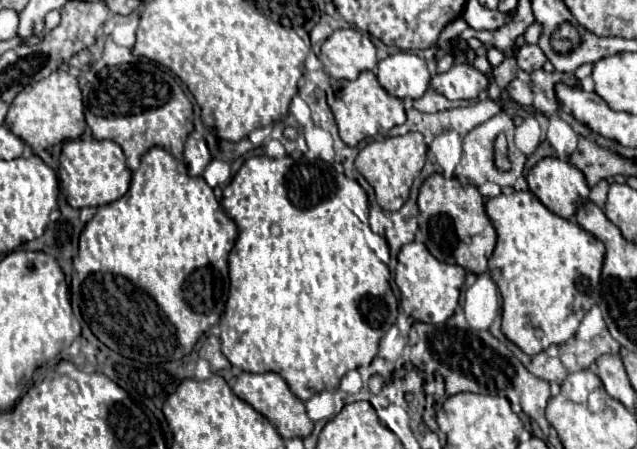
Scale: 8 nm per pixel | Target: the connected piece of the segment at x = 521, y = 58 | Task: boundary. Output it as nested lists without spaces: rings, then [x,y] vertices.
[[[531,44],[521,46],[521,48],[517,50],[515,58],[517,58],[519,70],[523,70],[523,72],[527,72],[527,74],[543,68],[543,64],[545,64],[545,60],[547,60],[545,54],[543,54],[543,50],[541,50],[539,46],[531,46]]]

